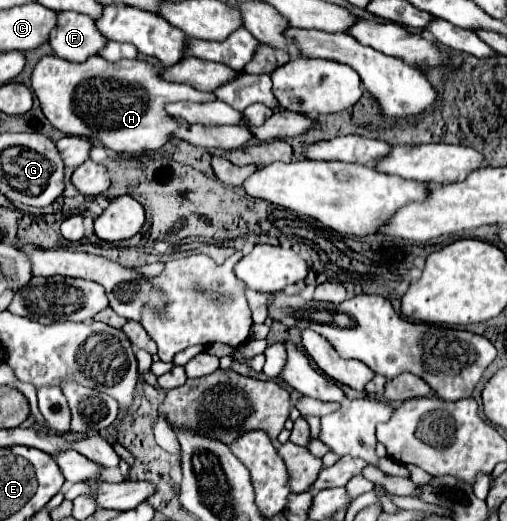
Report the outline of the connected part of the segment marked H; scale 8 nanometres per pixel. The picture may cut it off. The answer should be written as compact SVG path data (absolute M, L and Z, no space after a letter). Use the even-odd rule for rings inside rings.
M44 56L32 70L32 90L54 128L68 136L88 138L118 154L158 150L168 142L176 124L172 124L172 118L164 112L164 104L178 100L214 100L212 92L200 92L188 84L162 80L158 68L148 62L108 62L100 56L90 56L82 64L60 60L58 56Z

